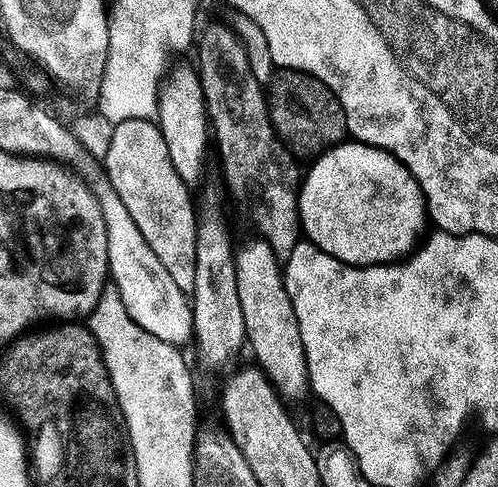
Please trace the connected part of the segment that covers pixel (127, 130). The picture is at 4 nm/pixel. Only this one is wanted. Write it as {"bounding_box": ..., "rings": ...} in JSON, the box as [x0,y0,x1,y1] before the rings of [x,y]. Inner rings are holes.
{"bounding_box":[103,119,198,293],"rings":[[[132,119],[122,123],[112,124],[109,144],[105,147],[103,166],[109,184],[115,189],[119,201],[127,205],[127,213],[131,213],[131,221],[139,225],[139,233],[143,233],[143,241],[151,245],[155,257],[163,261],[163,269],[171,273],[175,285],[186,293],[192,292],[195,285],[195,265],[197,264],[197,221],[198,212],[193,211],[191,189],[175,171],[171,163],[171,153],[167,151],[167,141],[163,137],[160,127],[152,119]]]}

